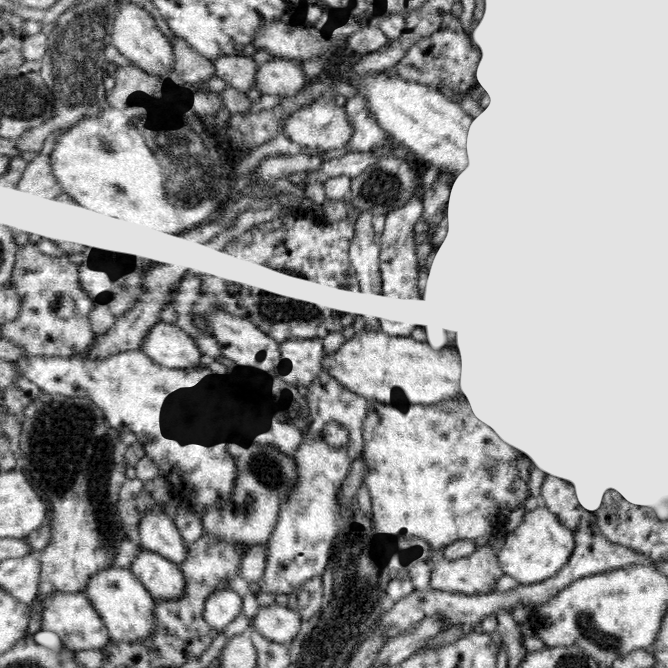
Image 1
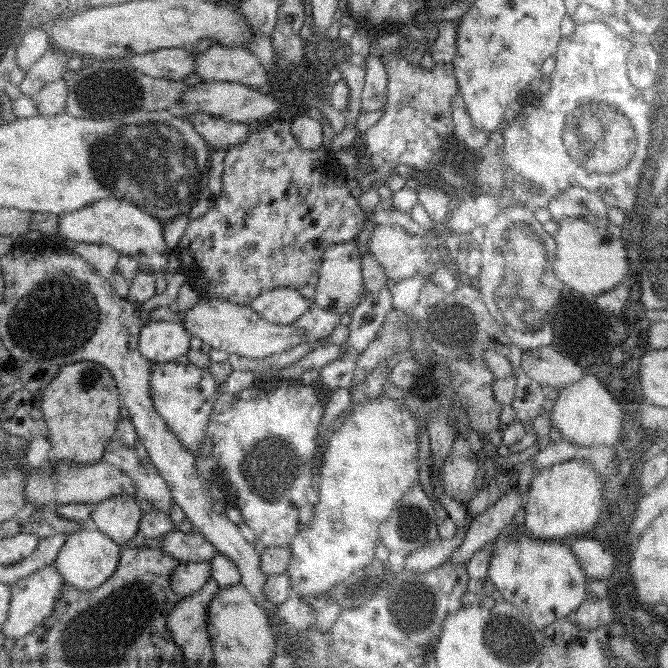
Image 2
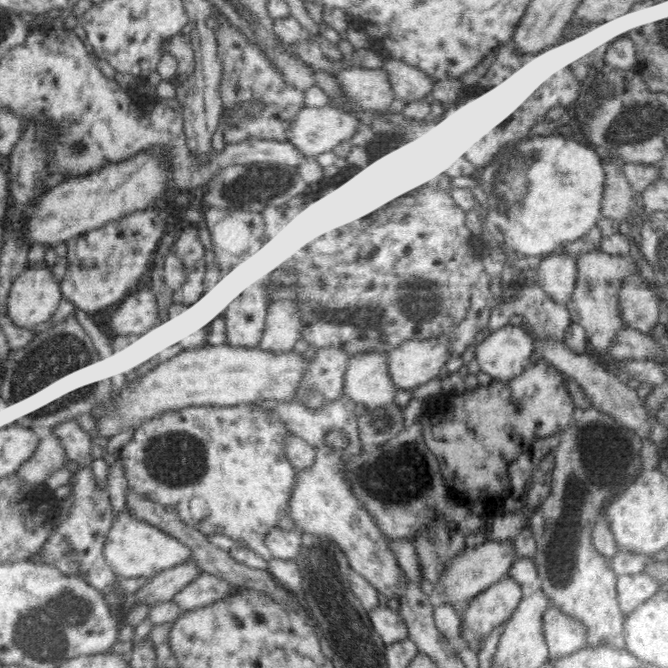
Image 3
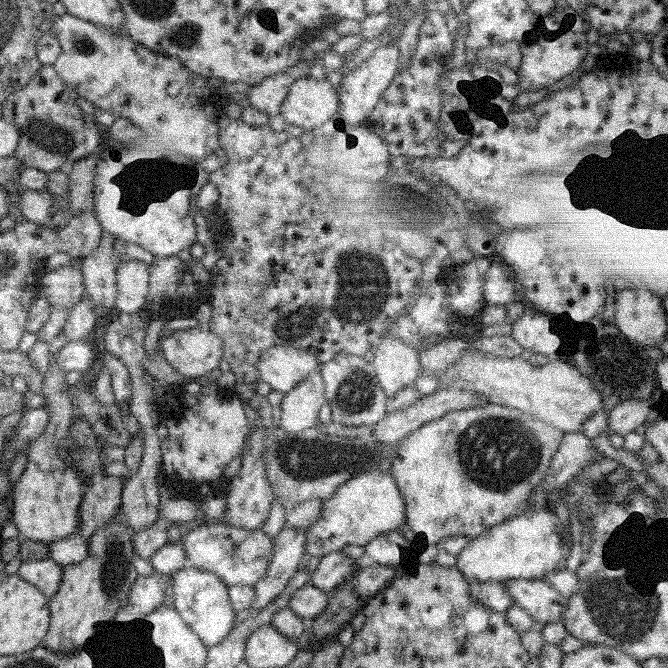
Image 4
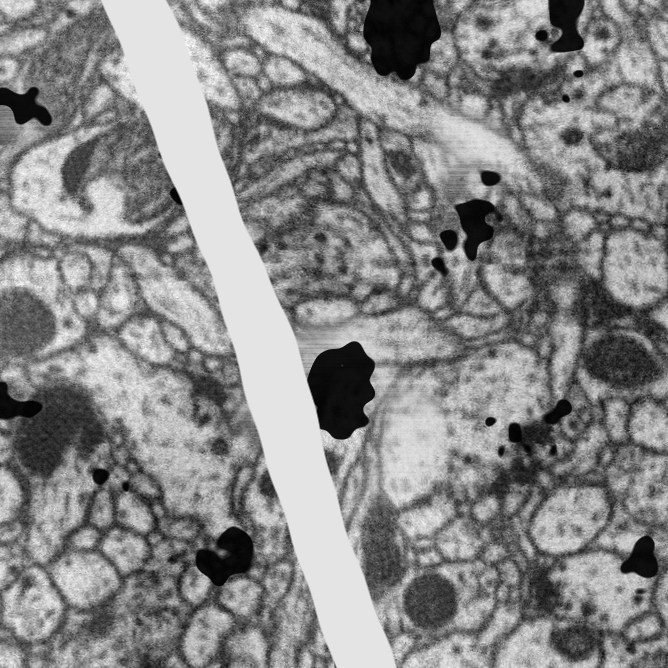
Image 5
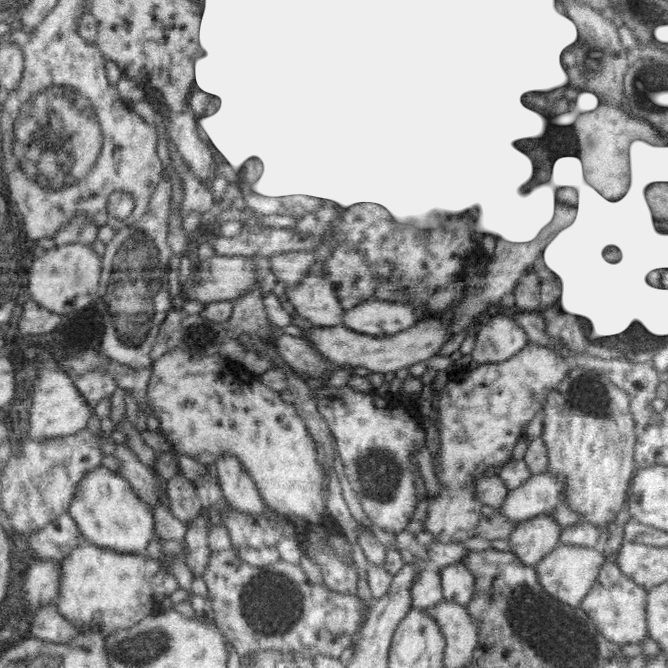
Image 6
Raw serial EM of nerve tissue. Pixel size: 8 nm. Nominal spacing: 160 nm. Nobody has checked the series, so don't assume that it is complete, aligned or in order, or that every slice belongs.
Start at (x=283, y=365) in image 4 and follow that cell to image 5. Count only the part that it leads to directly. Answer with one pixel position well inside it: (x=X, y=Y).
(x=168, y=296)

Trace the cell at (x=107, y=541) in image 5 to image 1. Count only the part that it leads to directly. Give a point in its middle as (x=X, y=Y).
(x=164, y=579)

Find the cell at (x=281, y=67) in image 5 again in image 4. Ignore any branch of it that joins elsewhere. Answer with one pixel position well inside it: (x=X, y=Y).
(x=310, y=103)

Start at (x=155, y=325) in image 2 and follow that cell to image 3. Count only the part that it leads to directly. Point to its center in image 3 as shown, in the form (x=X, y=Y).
(x=507, y=352)

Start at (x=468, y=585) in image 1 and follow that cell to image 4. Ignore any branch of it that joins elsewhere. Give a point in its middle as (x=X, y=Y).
(x=548, y=605)

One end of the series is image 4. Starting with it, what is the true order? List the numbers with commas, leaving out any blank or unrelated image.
4, 3, 1, 5, 6, 2

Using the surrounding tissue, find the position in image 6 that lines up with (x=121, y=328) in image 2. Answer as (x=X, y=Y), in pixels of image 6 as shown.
(x=552, y=324)

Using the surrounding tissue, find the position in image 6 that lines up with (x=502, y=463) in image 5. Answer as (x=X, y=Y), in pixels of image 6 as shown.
(x=182, y=460)

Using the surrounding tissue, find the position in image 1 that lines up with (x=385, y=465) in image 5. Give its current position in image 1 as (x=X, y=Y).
(x=366, y=493)

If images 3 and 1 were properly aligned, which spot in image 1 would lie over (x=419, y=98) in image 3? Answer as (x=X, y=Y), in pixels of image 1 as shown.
(x=249, y=95)

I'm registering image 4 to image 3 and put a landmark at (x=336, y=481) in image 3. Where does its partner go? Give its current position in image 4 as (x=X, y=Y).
(x=339, y=468)

